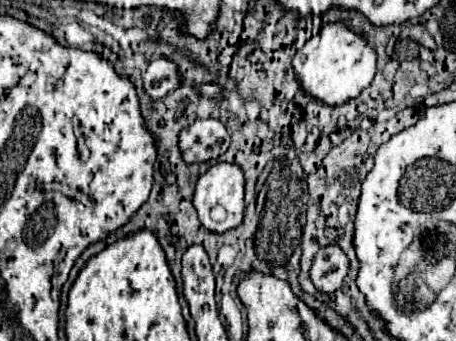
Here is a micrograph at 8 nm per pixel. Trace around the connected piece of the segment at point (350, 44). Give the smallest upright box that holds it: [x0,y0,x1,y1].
[292,21,376,105]

